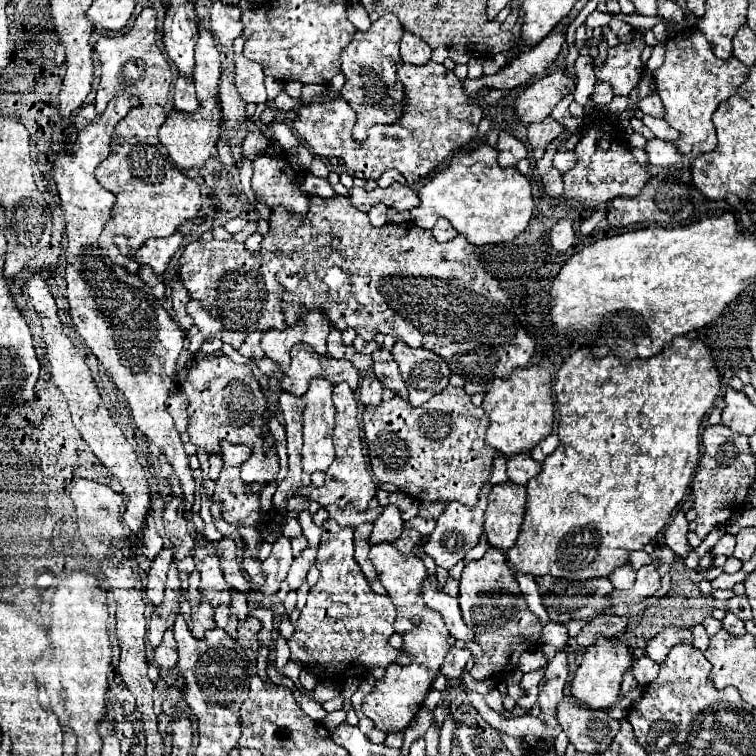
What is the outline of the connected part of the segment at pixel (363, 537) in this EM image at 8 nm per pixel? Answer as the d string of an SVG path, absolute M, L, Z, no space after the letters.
M366 522L366 524L360 524L356 528L356 534L354 534L354 546L356 546L356 562L360 564L368 584L372 584L376 580L376 570L368 558L368 550L370 550L370 532L372 532L372 524Z

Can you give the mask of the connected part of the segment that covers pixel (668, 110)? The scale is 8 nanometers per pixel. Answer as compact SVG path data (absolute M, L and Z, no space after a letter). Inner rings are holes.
M698 28L680 30L666 42L664 64L654 72L654 86L664 106L664 120L680 132L674 146L682 156L696 158L716 148L716 130L712 124L712 114L720 102L728 100L746 82L748 66L742 66L738 58L720 60L714 56L706 36Z

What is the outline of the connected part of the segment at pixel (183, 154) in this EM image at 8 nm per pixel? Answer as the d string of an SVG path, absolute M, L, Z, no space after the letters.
M210 96L204 102L200 102L200 108L196 112L192 112L192 114L172 110L166 116L166 122L162 124L162 128L158 132L158 138L160 138L160 142L164 144L164 148L168 150L170 158L174 160L174 164L180 170L202 166L212 156L212 150L214 150L214 146L218 142L220 120L222 120L220 100L218 100L218 96Z

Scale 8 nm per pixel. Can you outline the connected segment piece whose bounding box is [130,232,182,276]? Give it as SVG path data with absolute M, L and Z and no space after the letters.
M180 232L160 240L146 240L130 258L134 258L140 266L150 266L156 276L162 276L170 258L180 248L180 244L182 244Z

